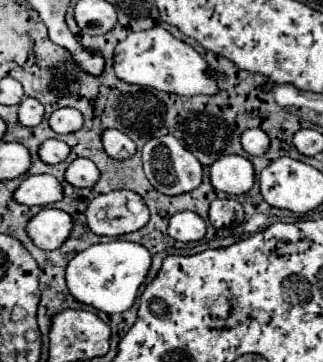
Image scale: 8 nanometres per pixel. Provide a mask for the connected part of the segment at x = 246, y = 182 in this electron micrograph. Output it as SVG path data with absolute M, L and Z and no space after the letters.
M225 155L211 165L211 185L229 195L243 195L255 183L255 171L249 159Z

